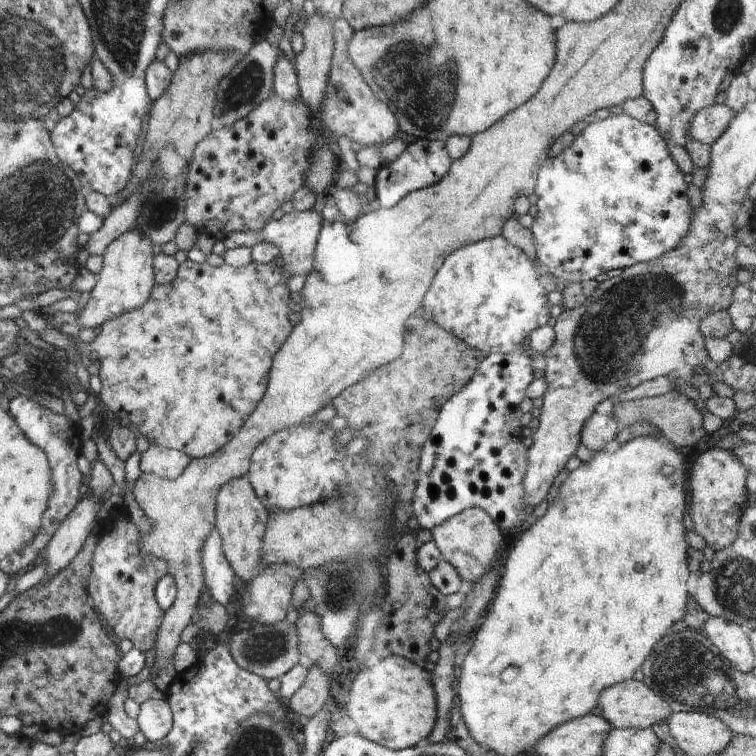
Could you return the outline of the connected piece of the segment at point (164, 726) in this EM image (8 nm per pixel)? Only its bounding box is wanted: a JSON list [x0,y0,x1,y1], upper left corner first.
[136,699,173,746]

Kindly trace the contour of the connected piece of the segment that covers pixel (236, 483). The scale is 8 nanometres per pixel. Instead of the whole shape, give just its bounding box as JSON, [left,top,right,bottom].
[216,477,268,584]

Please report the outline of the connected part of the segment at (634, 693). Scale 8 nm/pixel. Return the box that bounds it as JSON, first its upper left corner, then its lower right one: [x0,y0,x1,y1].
[598,678,673,730]

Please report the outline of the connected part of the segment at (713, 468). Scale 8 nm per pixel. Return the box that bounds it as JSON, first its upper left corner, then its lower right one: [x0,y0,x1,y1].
[688,447,752,552]

